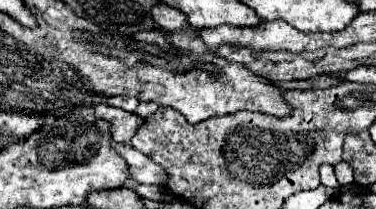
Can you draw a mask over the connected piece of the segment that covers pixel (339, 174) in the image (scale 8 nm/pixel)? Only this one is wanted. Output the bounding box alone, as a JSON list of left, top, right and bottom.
[334,162,354,186]

